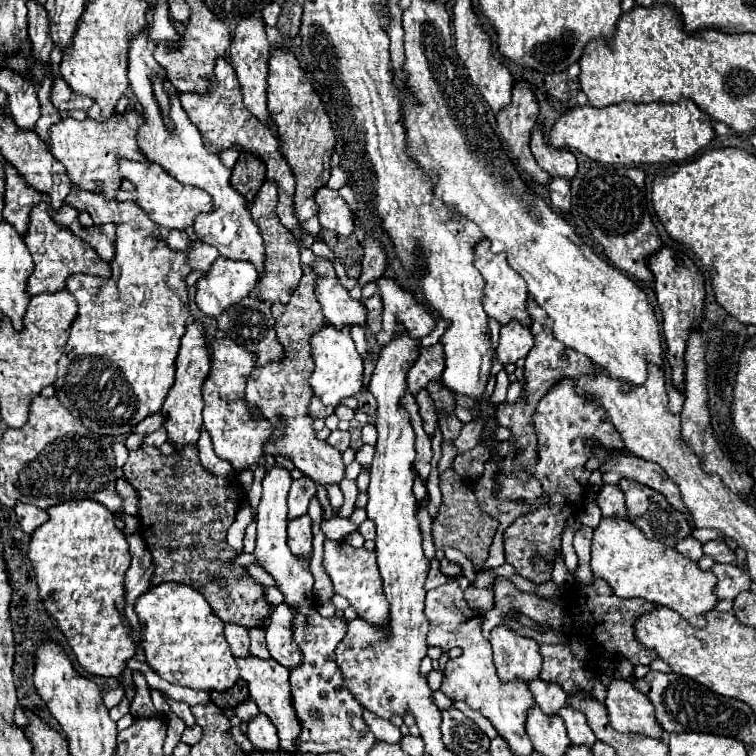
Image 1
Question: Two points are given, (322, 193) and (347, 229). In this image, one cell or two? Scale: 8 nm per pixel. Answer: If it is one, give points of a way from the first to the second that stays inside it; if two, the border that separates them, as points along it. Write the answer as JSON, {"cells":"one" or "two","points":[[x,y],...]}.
{"cells":"one","points":[[339,209]]}

